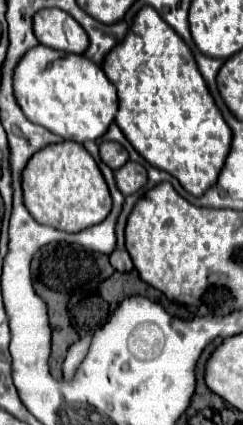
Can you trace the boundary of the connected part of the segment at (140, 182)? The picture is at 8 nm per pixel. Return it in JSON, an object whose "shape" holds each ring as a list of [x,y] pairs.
{"shape":[[[127,161],[123,167],[115,169],[113,173],[115,173],[115,183],[123,195],[131,195],[147,183],[145,167],[139,163],[133,163],[133,161]]]}

